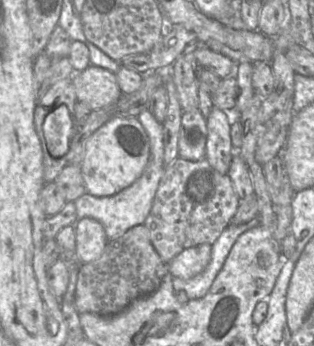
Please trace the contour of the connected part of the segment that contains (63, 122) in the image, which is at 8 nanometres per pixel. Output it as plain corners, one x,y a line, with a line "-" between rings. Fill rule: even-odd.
59,106
45,117
43,132
51,156
59,158
68,152
71,144
72,122
66,106

